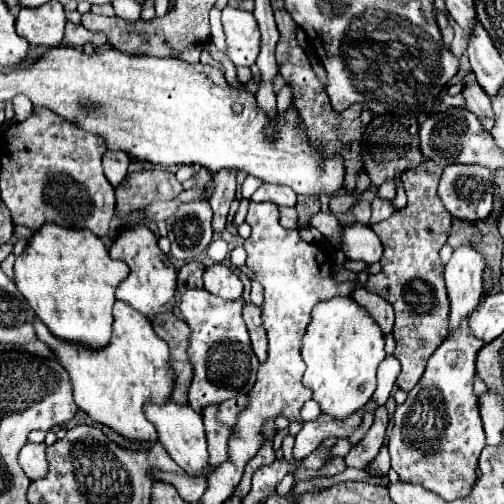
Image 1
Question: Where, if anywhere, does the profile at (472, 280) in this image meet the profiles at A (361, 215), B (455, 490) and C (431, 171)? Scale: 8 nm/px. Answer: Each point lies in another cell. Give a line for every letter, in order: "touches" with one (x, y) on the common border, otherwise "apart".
A: apart
B: touches (459, 322)
C: touches (447, 297)

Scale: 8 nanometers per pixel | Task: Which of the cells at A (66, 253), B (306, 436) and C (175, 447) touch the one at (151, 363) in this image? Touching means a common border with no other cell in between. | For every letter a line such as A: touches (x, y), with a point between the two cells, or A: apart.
A: touches (77, 344)
B: apart
C: touches (149, 420)

